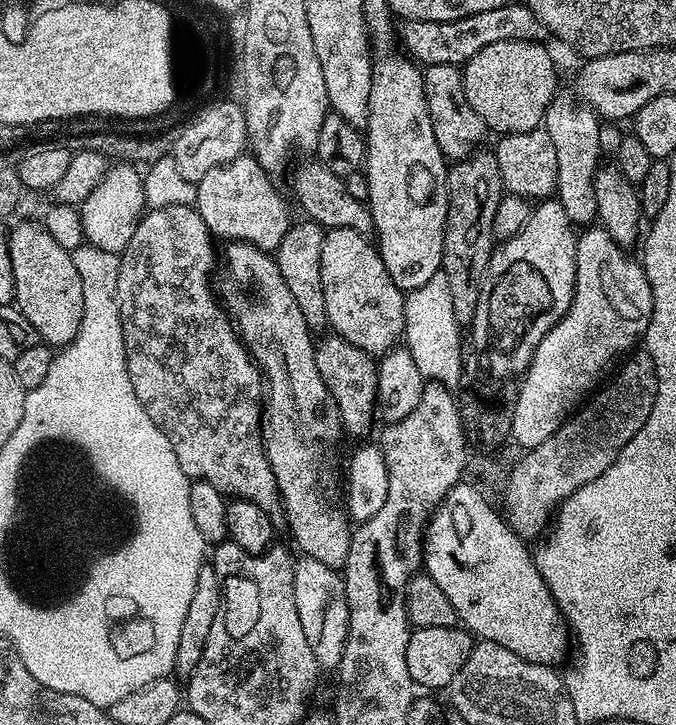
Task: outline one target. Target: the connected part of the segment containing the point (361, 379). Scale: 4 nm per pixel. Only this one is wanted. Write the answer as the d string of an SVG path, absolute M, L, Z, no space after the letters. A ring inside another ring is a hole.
M324 334L319 337L316 344L316 365L318 374L322 374L322 382L326 382L326 390L330 390L338 406L343 431L347 435L349 432L352 436L366 435L372 428L372 416L374 420L377 415L377 361L366 350L358 350L358 346L346 342L346 338Z

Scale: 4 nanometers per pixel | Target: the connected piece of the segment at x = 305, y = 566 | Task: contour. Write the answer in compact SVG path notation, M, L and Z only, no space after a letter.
M301 555L295 561L292 573L294 606L298 606L302 631L306 633L306 642L310 642L310 650L314 650L316 663L321 669L339 669L348 641L348 603L344 577L337 569L325 566L306 555Z

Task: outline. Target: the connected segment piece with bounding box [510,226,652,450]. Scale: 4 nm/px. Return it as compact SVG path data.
M588 226L577 235L576 281L570 308L548 331L546 338L538 342L531 362L522 373L524 381L520 384L520 393L512 404L513 422L510 436L512 440L516 439L521 444L521 449L542 446L542 442L546 442L550 434L558 431L564 425L565 417L589 395L588 387L603 374L604 367L619 352L626 351L635 340L637 343L648 329L652 317L652 287L641 261L631 260L628 255L625 249L614 242L614 238L610 238L605 228Z

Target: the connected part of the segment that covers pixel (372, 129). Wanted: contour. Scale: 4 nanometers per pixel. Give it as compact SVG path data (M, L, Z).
M407 55L384 56L375 61L368 103L366 129L367 206L372 214L374 240L390 278L407 294L418 286L426 286L442 268L444 227L448 213L448 170L441 154L426 106L423 71Z

